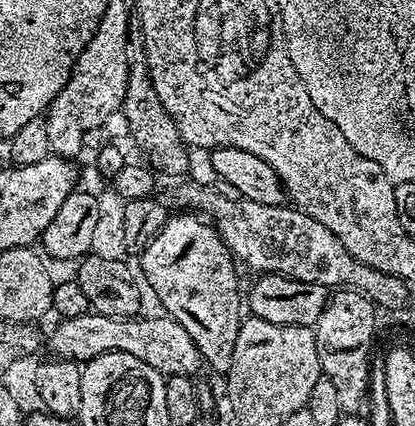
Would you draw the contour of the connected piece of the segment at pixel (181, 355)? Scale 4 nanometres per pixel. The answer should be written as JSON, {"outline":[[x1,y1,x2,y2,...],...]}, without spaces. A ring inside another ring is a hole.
{"outline":[[88,312,81,316,62,319,59,327,45,338,46,349,51,349,56,359,64,362,77,362,86,364,97,356,105,356,109,352,121,352,129,356,137,356,137,360,145,360,149,368,153,368,158,374,170,376,172,374,198,375,200,366,204,365,201,352,197,352,197,344,177,324,177,320,170,316,163,318,114,318,113,316,101,316,94,312]]}

